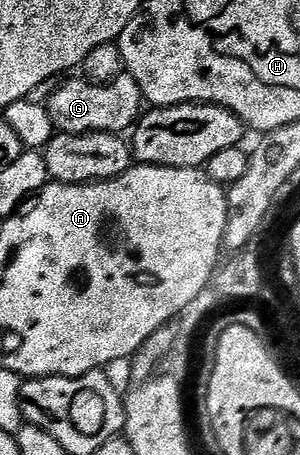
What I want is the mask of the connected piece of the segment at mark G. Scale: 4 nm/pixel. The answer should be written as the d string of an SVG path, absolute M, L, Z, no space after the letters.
M128 72L111 81L99 82L91 79L68 81L60 85L46 101L50 119L57 133L119 133L127 134L140 120L146 102L138 83Z

